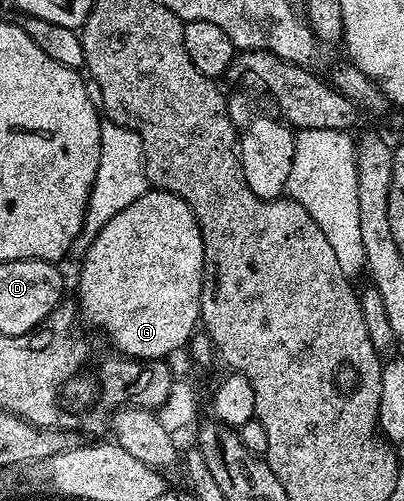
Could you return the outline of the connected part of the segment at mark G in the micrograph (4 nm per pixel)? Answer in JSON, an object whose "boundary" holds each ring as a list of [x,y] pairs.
{"boundary":[[[150,190],[138,198],[138,202],[130,202],[126,210],[118,210],[98,234],[87,241],[88,249],[84,252],[84,269],[80,272],[80,296],[78,295],[78,312],[96,328],[105,328],[108,331],[107,343],[122,356],[131,356],[133,360],[164,360],[171,352],[187,345],[197,331],[200,319],[200,299],[202,298],[202,282],[204,281],[204,243],[198,222],[190,210],[190,206],[182,198],[169,192]]]}

